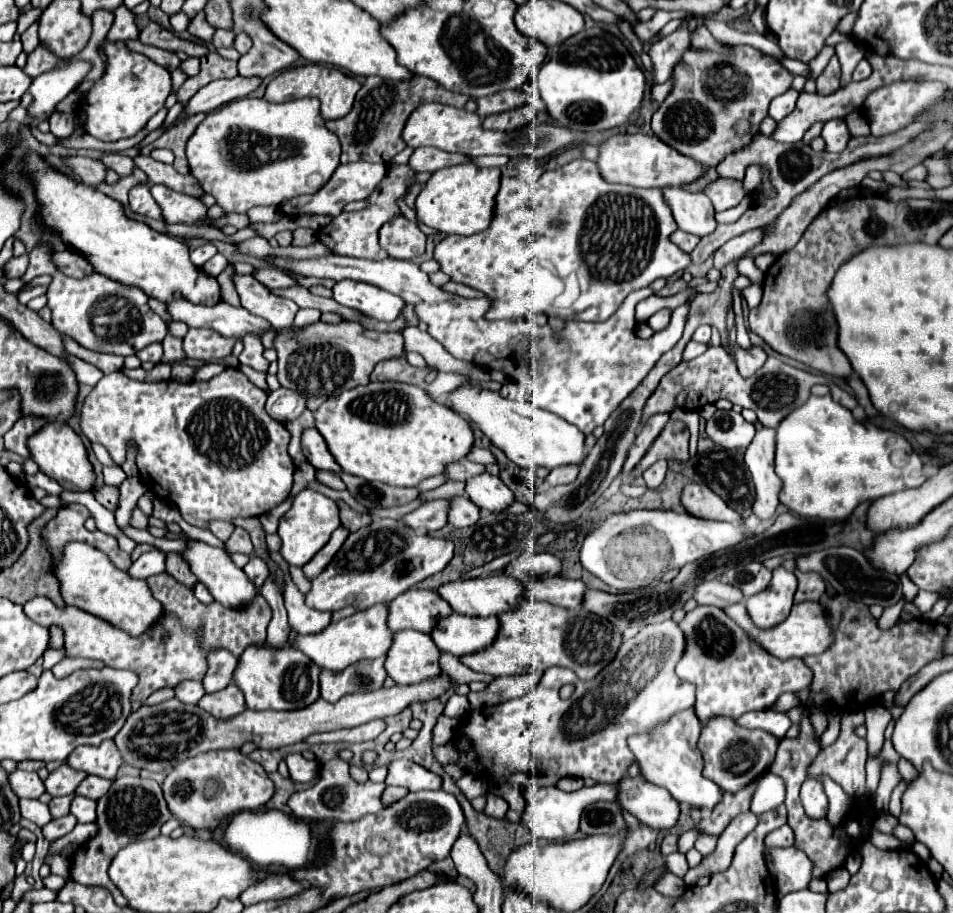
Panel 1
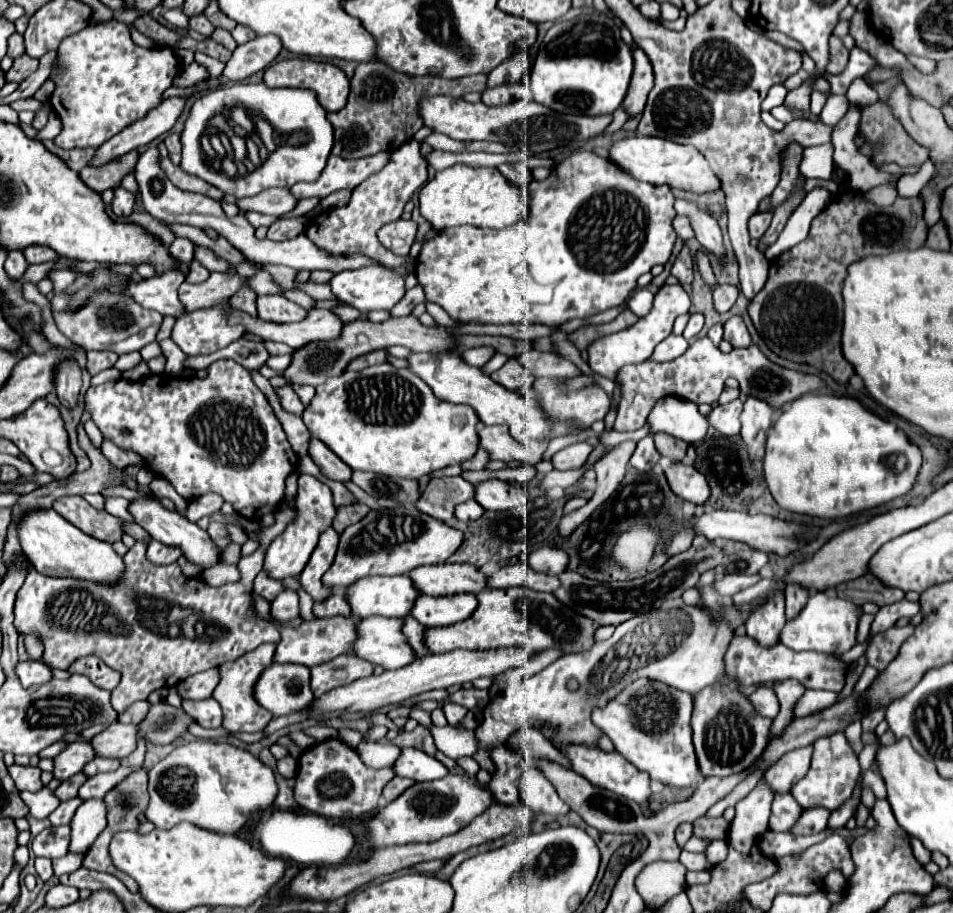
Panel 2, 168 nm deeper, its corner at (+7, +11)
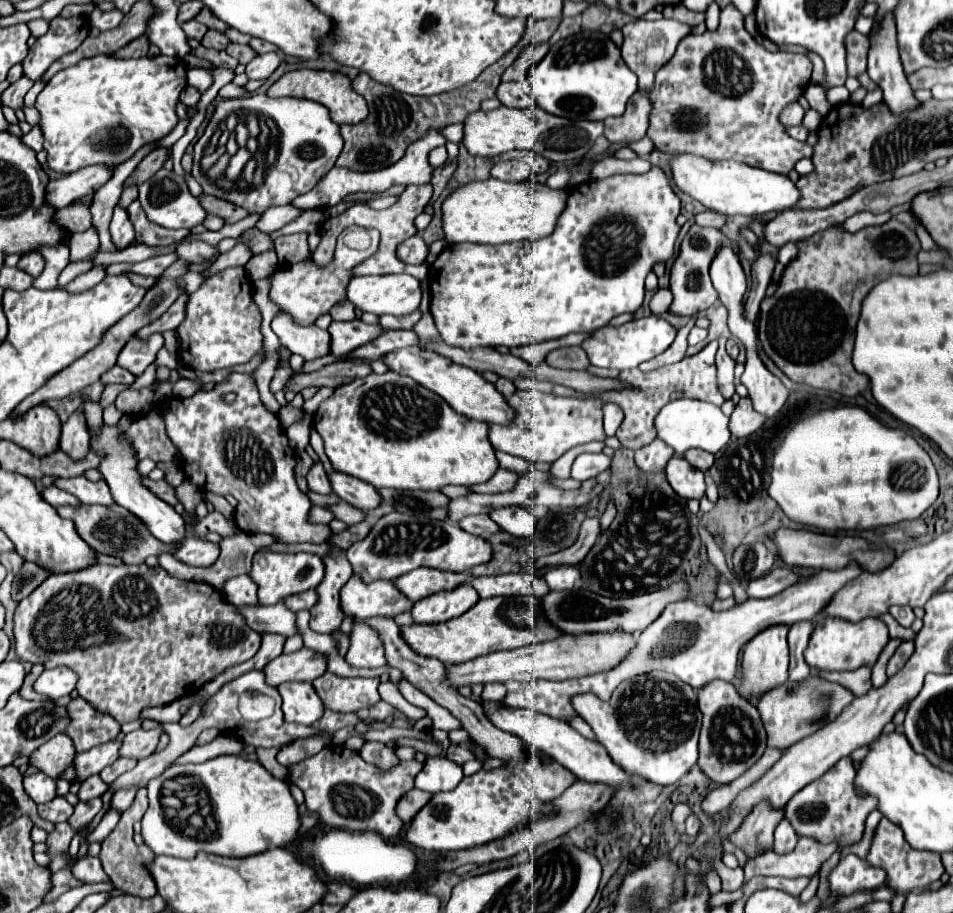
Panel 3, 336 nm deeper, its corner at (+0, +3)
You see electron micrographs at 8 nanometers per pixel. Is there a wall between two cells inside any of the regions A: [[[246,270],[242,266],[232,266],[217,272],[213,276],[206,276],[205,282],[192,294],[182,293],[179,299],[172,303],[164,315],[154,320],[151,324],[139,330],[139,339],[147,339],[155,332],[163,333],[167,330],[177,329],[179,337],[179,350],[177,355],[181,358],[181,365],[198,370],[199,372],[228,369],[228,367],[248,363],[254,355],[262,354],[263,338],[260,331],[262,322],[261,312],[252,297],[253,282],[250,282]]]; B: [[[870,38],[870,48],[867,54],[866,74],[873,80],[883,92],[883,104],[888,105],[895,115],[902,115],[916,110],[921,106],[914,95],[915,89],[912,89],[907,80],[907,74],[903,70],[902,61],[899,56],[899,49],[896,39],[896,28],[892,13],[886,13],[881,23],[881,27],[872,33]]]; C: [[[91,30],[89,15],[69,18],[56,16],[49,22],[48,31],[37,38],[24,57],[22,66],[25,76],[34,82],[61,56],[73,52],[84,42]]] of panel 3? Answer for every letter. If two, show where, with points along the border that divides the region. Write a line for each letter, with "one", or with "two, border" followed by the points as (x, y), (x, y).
A: two, border (189, 295), (184, 309), (183, 321), (177, 328)
B: one
C: one

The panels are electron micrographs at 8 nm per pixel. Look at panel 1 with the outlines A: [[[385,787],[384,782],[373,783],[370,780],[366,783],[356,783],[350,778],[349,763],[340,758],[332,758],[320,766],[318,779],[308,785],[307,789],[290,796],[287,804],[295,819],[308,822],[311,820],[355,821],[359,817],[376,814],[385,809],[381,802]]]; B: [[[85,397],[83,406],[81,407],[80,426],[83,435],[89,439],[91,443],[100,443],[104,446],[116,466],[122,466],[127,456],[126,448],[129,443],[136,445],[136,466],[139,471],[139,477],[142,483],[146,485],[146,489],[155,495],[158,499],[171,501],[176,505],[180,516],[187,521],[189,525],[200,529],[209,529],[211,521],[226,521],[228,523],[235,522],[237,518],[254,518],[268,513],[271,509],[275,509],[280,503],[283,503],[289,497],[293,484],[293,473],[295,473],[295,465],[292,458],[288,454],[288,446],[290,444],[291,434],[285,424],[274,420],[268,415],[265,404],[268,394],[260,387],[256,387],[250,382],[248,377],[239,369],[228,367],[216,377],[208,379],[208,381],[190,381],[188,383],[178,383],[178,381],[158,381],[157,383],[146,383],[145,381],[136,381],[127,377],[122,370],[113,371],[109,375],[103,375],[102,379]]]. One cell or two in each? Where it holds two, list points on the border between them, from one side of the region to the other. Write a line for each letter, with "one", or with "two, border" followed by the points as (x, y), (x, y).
A: one
B: one

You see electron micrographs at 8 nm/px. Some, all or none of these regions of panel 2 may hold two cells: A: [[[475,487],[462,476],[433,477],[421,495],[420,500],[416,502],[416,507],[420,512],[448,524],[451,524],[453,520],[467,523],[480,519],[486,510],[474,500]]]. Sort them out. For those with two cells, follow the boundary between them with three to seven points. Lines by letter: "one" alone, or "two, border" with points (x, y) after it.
A: two, border (473, 499), (467, 499), (454, 508), (454, 519)

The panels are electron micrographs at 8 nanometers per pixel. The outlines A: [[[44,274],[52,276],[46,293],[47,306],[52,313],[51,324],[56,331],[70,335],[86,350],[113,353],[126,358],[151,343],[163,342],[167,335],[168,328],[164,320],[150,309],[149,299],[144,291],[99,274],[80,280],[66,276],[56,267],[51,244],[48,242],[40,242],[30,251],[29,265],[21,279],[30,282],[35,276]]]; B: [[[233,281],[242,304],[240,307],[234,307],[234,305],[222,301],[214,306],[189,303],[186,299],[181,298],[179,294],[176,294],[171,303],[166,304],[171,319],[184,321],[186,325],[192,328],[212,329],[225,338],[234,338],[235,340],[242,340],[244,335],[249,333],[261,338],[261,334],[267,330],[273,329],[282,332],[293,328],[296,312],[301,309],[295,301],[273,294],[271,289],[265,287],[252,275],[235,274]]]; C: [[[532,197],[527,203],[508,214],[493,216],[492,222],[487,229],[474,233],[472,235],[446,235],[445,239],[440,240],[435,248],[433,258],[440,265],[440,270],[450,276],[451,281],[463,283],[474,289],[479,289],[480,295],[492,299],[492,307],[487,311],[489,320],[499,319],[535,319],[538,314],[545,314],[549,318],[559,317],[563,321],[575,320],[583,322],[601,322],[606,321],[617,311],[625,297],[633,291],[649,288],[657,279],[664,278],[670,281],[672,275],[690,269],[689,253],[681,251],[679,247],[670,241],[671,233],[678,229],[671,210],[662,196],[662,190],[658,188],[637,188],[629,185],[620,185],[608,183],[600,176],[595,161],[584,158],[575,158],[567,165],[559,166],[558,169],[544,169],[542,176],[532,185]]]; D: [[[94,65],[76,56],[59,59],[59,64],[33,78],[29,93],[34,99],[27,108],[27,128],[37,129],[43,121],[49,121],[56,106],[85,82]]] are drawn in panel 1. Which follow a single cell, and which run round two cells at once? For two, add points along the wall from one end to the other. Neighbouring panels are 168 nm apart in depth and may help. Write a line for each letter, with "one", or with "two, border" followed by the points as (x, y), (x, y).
A: one
B: two, border (240, 306), (263, 318), (272, 328)
C: one
D: one

